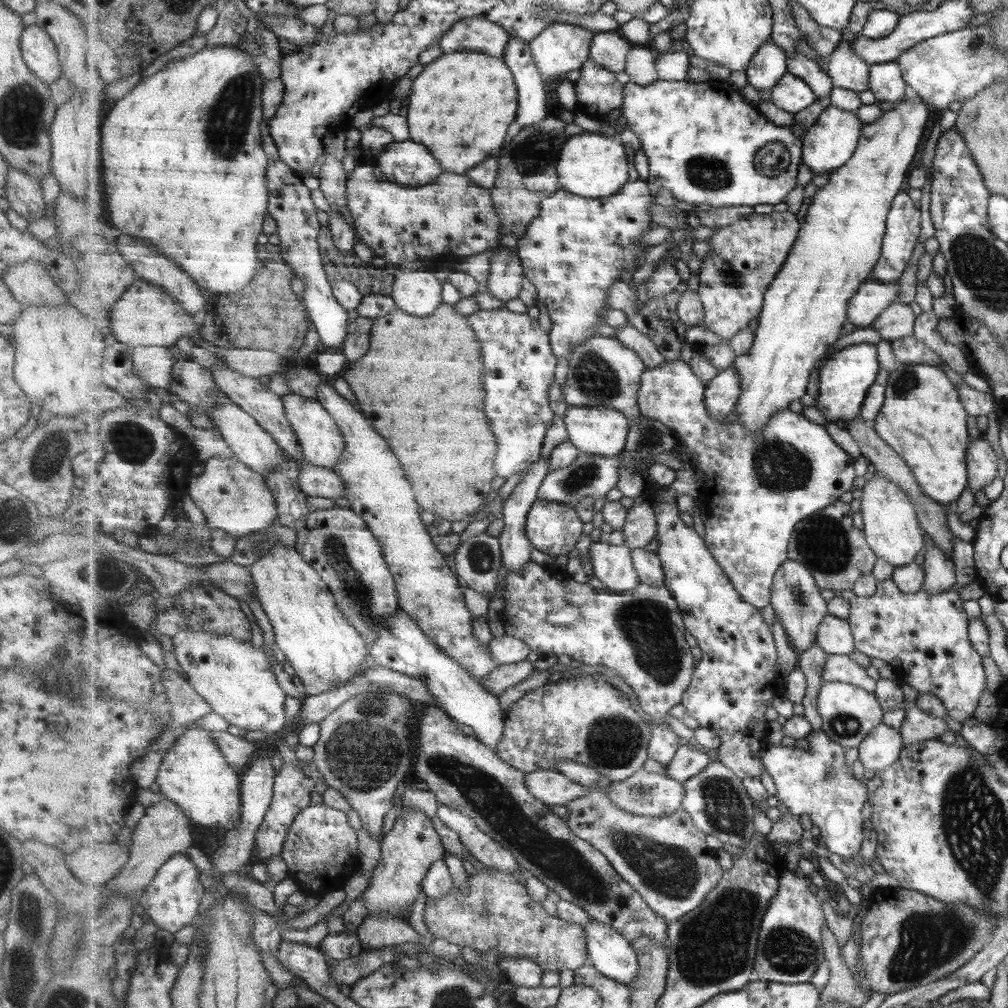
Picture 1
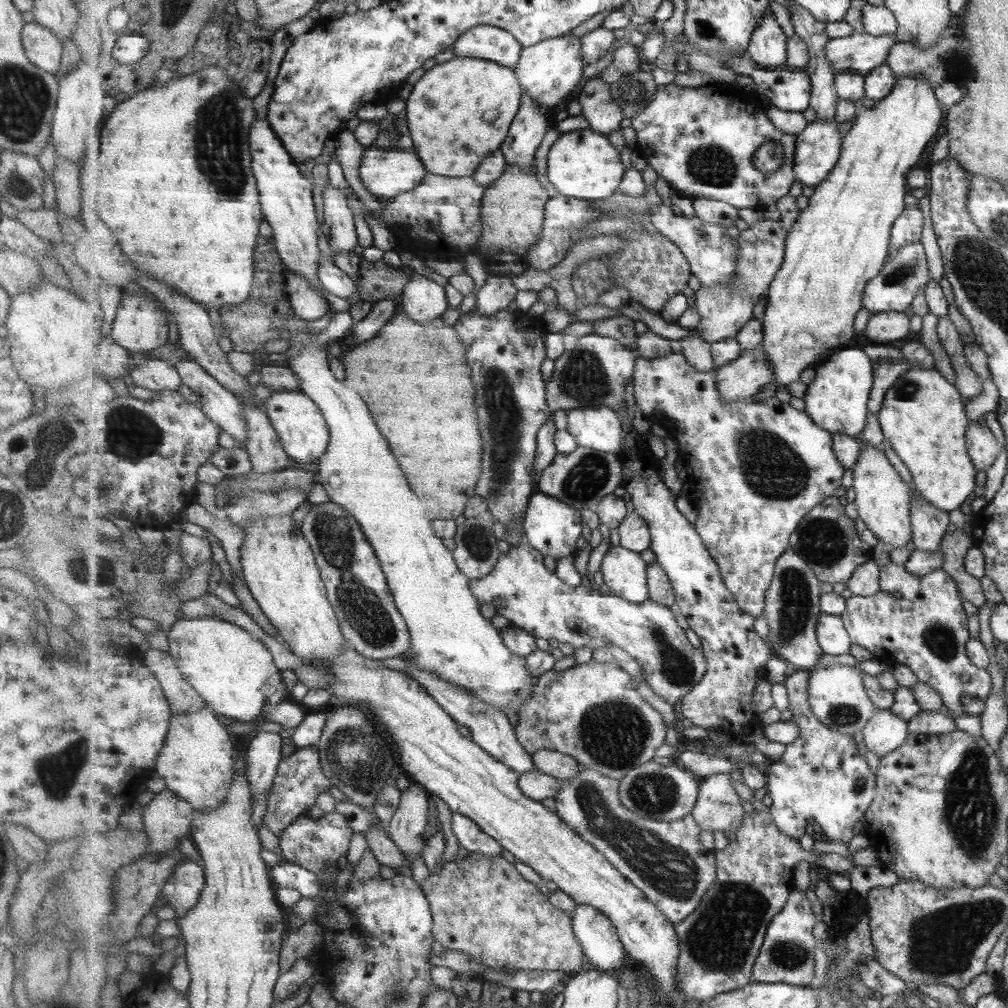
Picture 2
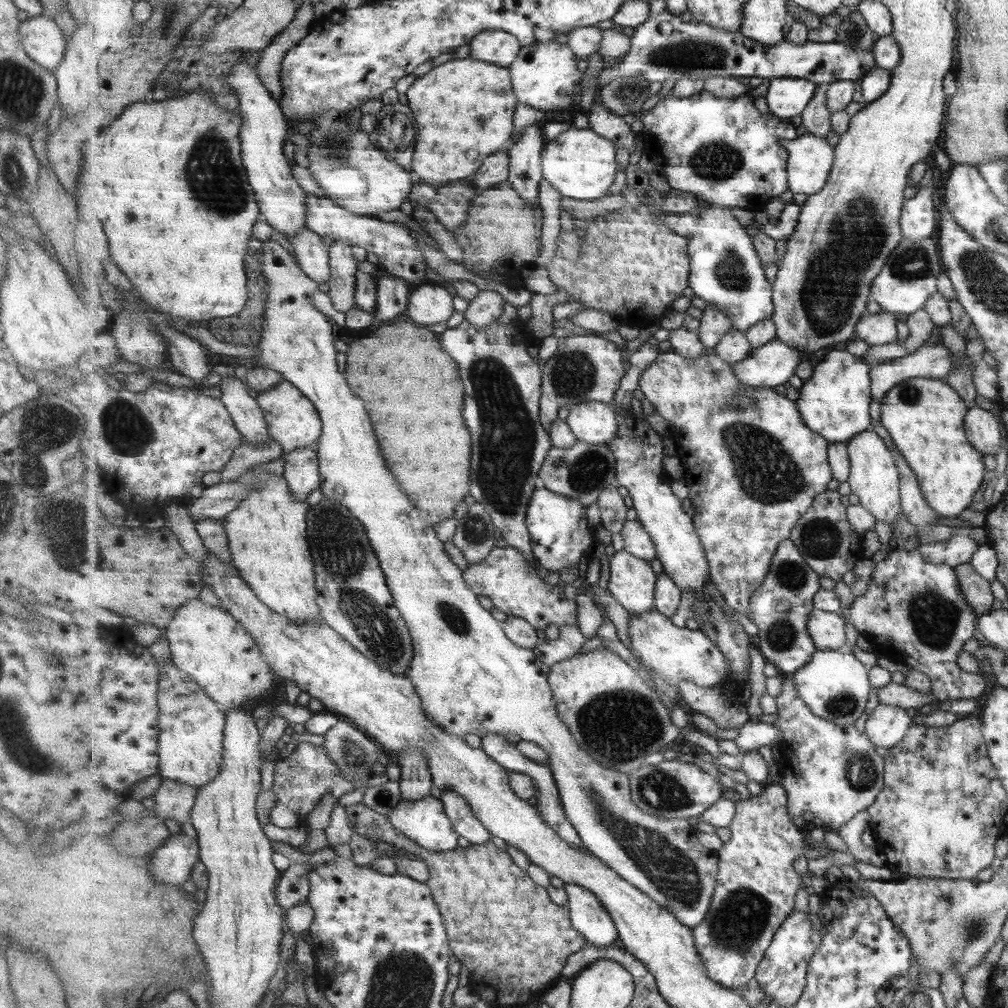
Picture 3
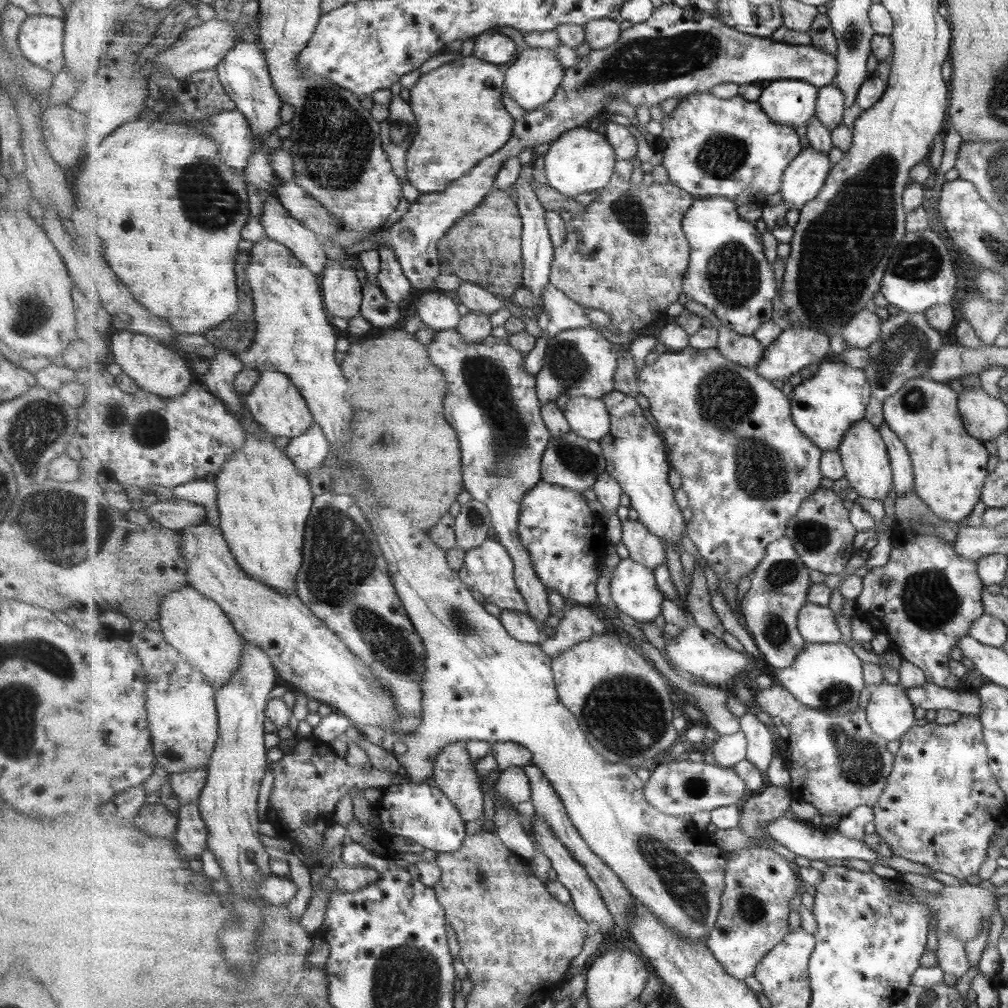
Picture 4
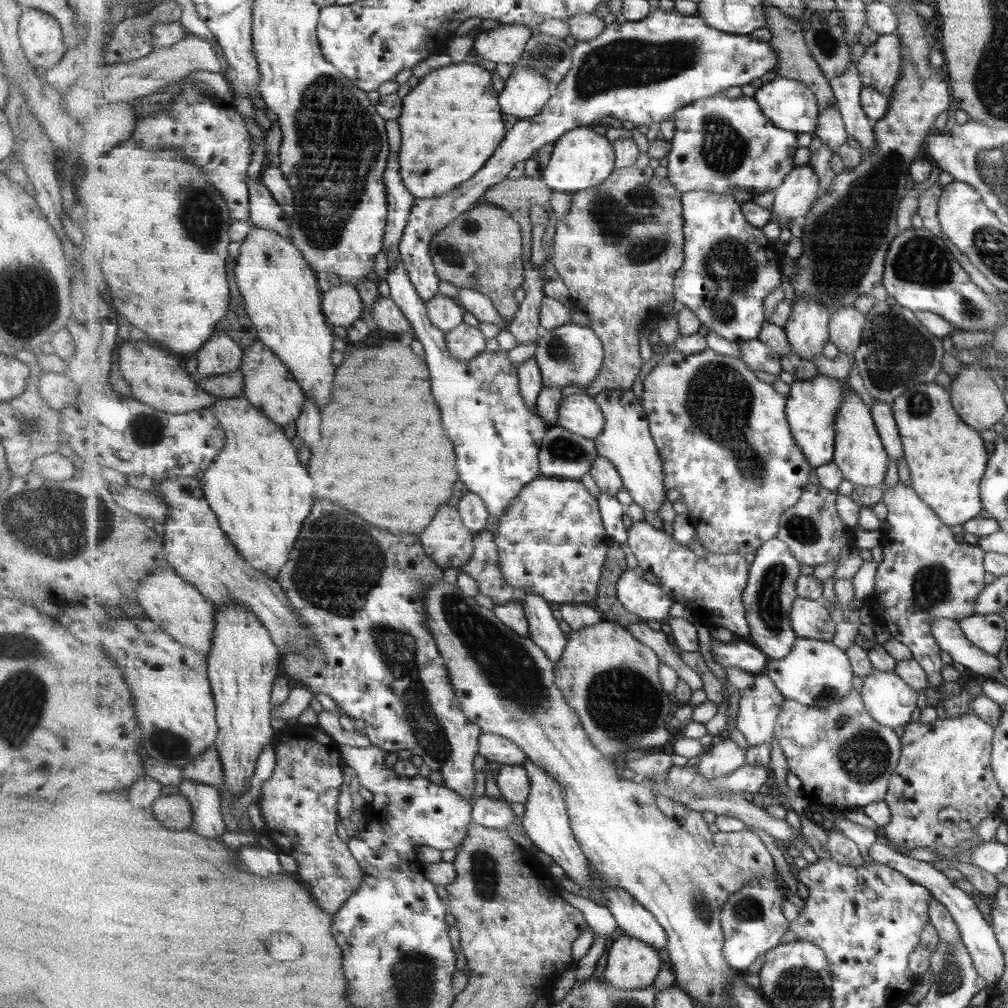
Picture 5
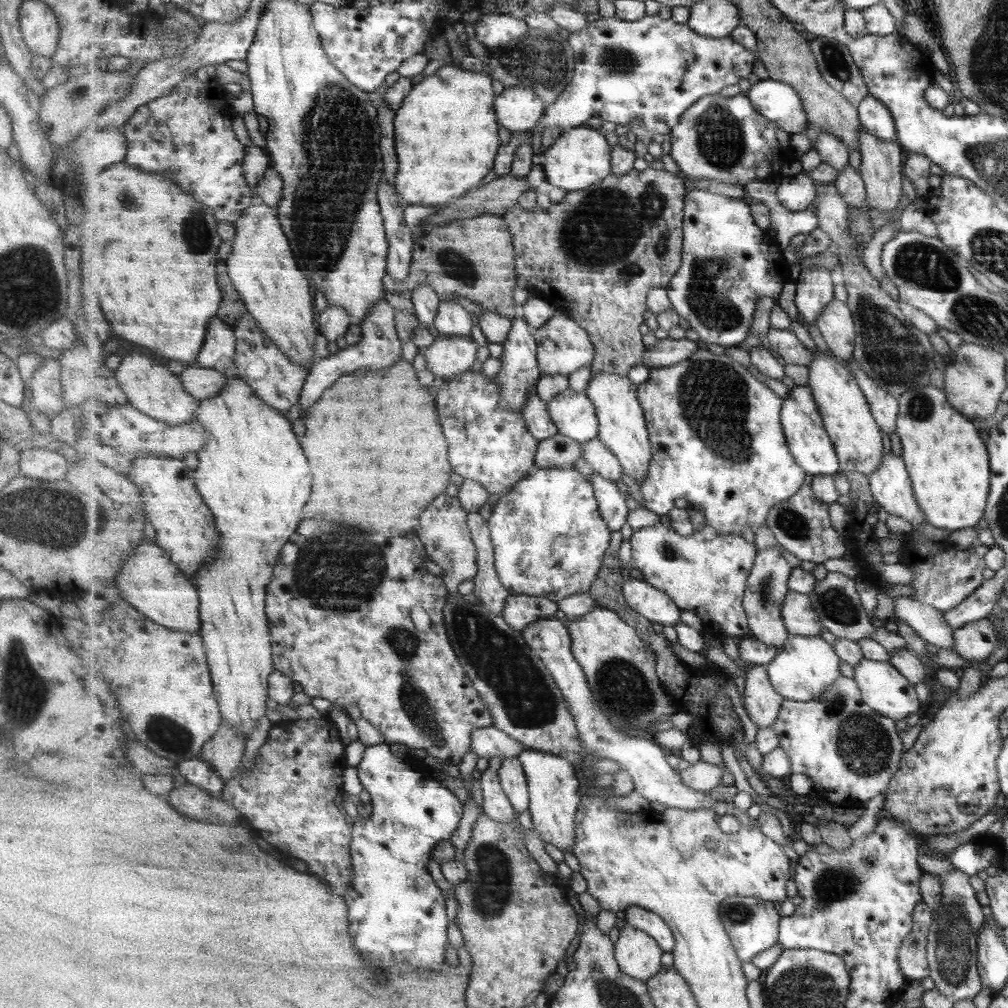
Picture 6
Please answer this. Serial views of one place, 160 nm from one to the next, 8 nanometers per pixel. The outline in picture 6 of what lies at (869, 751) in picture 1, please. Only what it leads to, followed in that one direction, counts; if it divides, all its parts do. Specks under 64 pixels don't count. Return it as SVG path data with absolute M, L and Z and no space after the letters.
M863 658L854 669L863 700L877 714L897 722L917 711L920 704L917 704L913 685L890 662Z

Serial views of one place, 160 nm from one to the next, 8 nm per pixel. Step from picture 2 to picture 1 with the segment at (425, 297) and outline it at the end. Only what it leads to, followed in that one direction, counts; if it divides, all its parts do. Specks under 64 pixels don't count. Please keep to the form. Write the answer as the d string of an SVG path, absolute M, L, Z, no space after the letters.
M397 270L392 297L401 310L418 317L428 317L443 302L443 283L432 271Z

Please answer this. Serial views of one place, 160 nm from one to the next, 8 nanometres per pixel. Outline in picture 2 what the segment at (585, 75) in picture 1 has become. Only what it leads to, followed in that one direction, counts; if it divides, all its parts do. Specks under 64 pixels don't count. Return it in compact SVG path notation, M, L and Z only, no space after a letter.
M600 78L591 79L582 88L577 100L582 104L582 116L589 122L590 128L593 131L606 136L611 134L613 130L622 130L621 120L626 117L619 103L613 100L611 83L605 83L605 81Z

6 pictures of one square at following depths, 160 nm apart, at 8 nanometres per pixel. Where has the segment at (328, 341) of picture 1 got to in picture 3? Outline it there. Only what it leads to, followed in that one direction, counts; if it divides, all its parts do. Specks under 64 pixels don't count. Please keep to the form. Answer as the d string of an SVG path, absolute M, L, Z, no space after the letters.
M245 60L228 76L229 84L239 95L238 111L243 118L241 127L243 164L254 188L260 211L268 223L291 242L300 230L308 228L308 193L293 176L293 168L285 156L289 125L281 111L281 104L269 94L269 90L261 82L256 66L257 64L254 67L249 65Z

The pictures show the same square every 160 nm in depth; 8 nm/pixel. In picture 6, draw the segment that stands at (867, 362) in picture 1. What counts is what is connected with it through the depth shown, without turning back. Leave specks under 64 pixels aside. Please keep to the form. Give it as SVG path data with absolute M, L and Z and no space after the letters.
M808 385L795 386L787 394L782 408L782 425L795 460L806 470L807 474L835 475L841 471L835 443L826 429L814 392Z

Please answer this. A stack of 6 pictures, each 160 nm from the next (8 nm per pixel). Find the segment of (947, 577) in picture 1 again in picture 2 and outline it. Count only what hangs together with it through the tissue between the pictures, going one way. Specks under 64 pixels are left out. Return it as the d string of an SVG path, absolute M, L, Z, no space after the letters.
M911 499L912 546L917 550L935 552L947 528L948 513L931 506L925 499Z

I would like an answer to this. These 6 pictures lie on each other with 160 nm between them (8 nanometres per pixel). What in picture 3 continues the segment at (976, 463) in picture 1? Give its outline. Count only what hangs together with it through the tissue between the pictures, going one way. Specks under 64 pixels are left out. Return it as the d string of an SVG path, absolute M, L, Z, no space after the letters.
M977 406L971 407L966 414L966 436L971 440L971 446L979 450L979 454L995 455L999 450L999 422L991 416L989 411Z

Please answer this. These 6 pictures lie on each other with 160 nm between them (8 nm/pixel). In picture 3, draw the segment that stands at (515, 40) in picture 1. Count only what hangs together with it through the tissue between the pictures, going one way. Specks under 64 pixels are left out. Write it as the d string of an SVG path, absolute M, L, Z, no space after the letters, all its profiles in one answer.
M541 123L527 126L519 142L507 148L510 164L508 181L530 205L539 205L540 184L544 180L543 157L546 140Z

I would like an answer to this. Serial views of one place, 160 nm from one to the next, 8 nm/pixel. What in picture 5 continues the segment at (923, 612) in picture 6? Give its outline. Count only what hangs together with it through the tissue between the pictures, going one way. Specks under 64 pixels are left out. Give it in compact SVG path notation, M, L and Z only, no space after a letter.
M937 619L931 623L932 635L939 648L947 653L953 662L969 668L973 674L996 680L1000 663L996 656L975 648L962 633L957 621Z

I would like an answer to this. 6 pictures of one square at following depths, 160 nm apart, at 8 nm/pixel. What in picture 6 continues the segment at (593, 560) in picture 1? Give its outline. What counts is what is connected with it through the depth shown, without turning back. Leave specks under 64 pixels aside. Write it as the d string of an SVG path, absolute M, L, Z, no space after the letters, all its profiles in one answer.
M629 579L624 583L623 593L629 606L651 623L675 628L681 622L681 611L671 596L651 586L644 579Z

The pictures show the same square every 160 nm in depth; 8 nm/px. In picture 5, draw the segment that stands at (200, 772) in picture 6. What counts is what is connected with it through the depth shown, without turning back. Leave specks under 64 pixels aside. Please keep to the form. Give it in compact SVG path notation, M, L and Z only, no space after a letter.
M185 778L179 785L180 792L188 798L192 808L192 829L205 838L219 838L225 834L225 820L221 809L221 789Z

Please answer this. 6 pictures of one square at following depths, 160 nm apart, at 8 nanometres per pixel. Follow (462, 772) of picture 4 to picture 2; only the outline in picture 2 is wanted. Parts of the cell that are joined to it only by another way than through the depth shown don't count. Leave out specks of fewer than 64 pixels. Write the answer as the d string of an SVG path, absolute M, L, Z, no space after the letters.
M452 812L451 827L460 845L469 853L475 852L487 857L497 857L503 852L503 846L467 815Z

